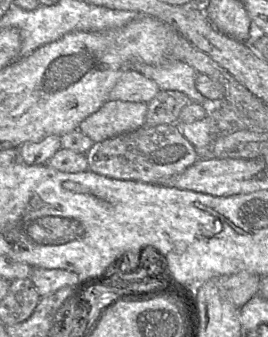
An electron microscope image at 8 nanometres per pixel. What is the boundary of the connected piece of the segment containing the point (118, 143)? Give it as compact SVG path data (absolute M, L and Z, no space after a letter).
M175 124L141 127L137 130L96 142L87 151L88 168L102 176L160 184L165 179L185 171L198 159L198 152Z

